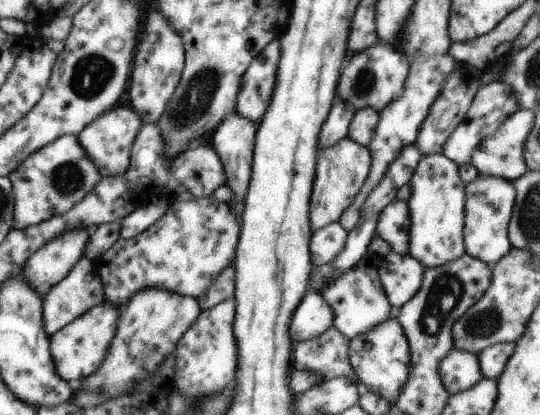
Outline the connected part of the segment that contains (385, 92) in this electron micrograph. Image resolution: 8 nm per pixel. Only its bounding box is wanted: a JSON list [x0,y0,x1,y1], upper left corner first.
[338,43,410,113]

